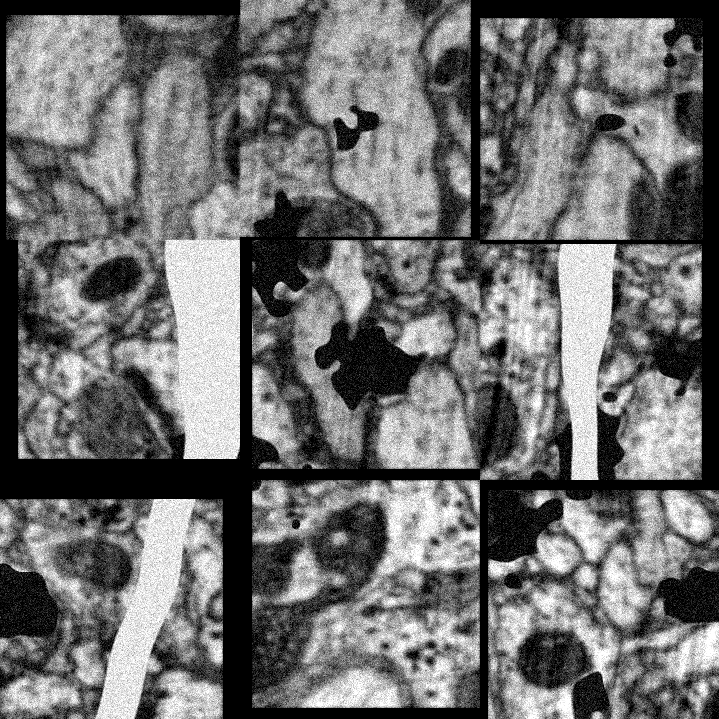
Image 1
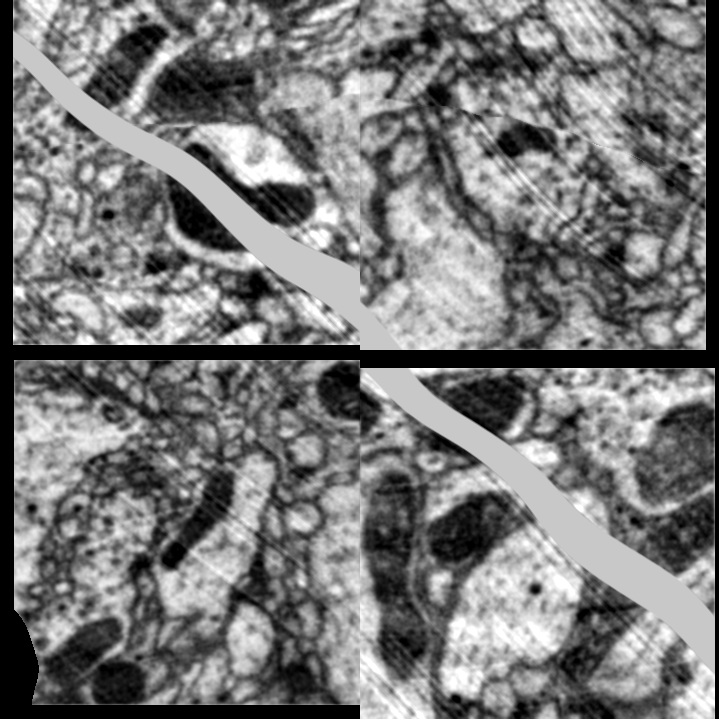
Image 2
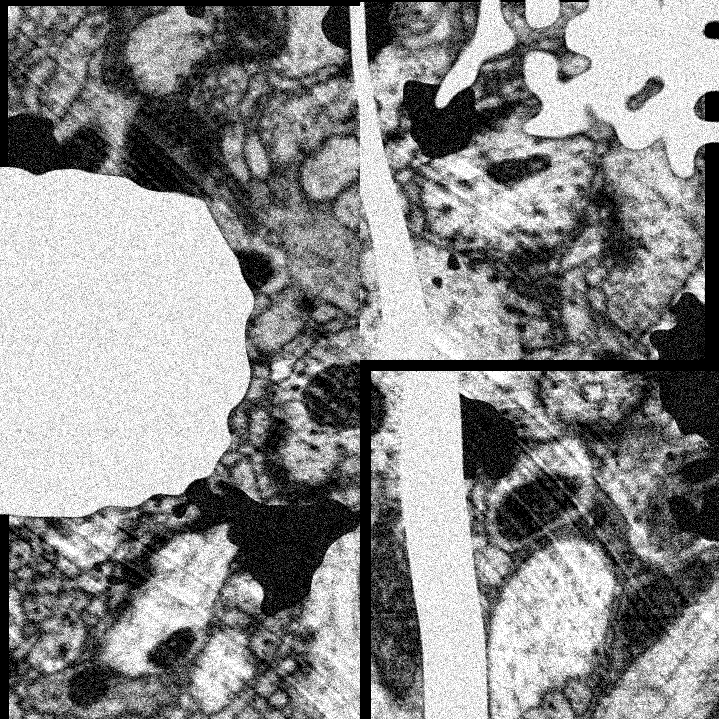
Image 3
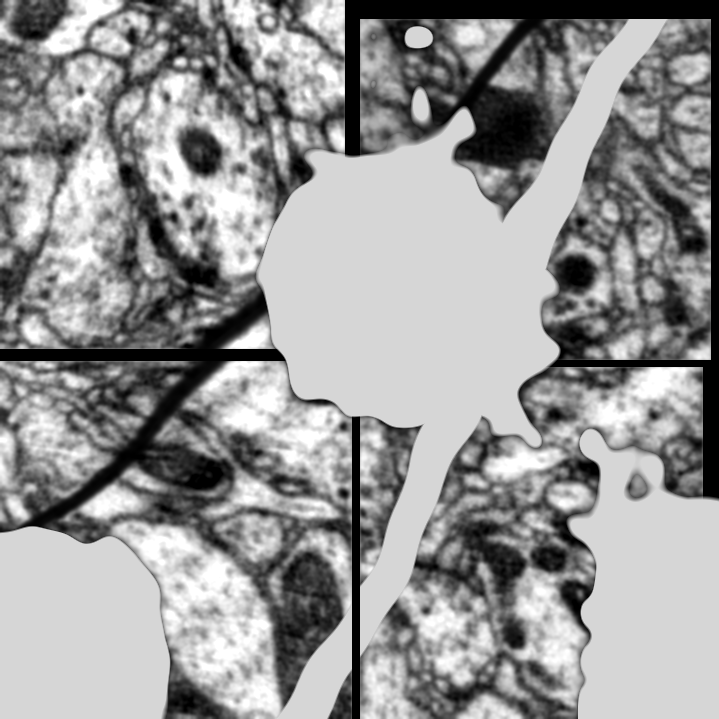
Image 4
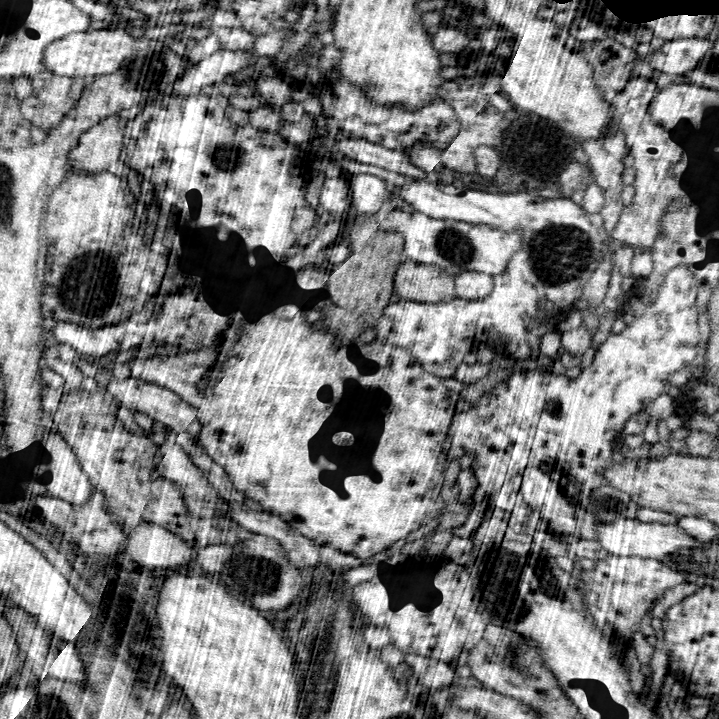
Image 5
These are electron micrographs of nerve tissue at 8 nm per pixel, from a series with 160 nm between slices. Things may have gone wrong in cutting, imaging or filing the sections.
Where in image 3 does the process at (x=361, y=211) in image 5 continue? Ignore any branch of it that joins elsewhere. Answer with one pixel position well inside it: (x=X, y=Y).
(x=351, y=207)

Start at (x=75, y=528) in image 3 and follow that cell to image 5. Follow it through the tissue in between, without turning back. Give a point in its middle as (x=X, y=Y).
(x=541, y=492)

